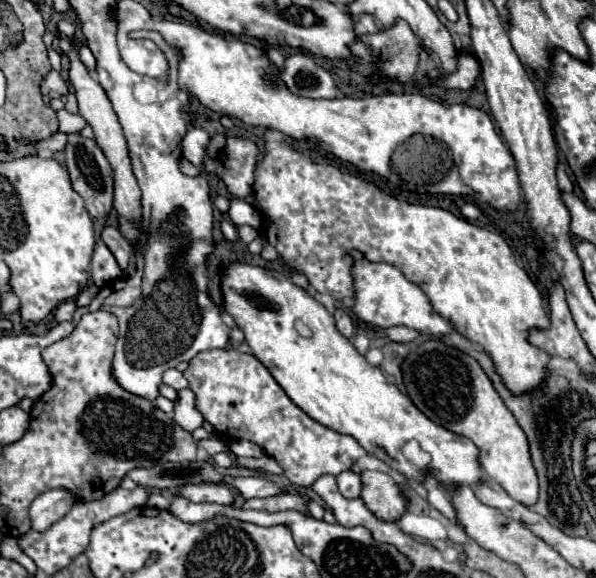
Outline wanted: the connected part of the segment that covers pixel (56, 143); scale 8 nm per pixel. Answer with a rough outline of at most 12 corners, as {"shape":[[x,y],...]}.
{"shape":[[55,132],[37,144],[37,150],[59,152],[67,144],[65,132]]}

